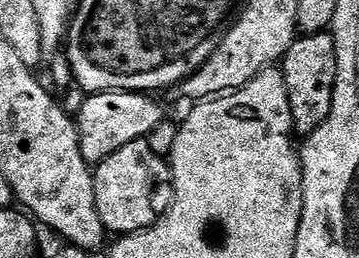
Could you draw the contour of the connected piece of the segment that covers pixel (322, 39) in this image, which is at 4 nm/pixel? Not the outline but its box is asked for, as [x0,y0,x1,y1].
[282,34,338,137]

